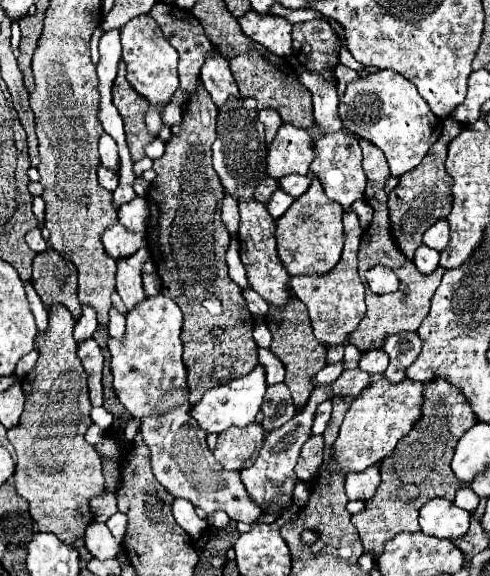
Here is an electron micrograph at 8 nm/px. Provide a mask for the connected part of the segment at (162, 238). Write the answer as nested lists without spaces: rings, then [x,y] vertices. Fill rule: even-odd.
[[[199,88],[197,94],[189,100],[183,122],[173,126],[173,138],[165,144],[165,154],[153,162],[157,172],[151,188],[147,192],[147,202],[151,208],[151,220],[147,228],[147,242],[151,258],[155,262],[157,274],[161,278],[161,294],[175,300],[183,312],[183,362],[187,366],[189,382],[189,402],[195,404],[201,396],[217,386],[223,386],[235,378],[249,374],[257,366],[257,344],[253,342],[253,316],[247,310],[241,288],[229,278],[225,252],[229,248],[229,232],[221,222],[221,198],[223,186],[211,166],[211,144],[215,142],[215,118],[217,108],[211,102],[211,96],[205,88]]]

